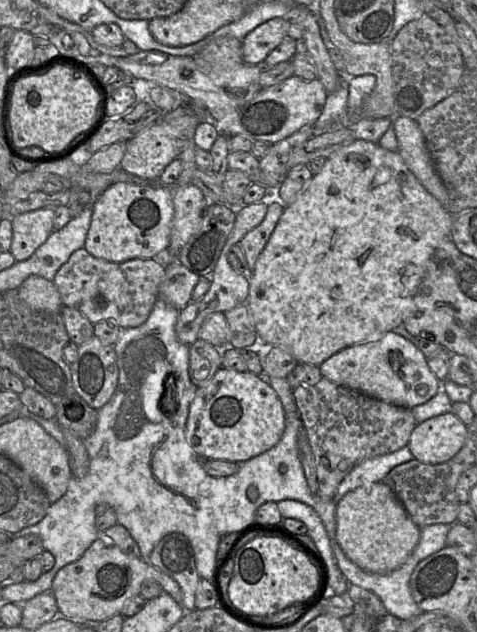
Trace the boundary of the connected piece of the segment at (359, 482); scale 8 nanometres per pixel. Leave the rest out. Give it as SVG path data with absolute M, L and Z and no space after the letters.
M406 445L395 452L363 461L342 480L332 501L337 504L350 491L376 482L383 482L384 477L393 468L412 459L414 457Z

